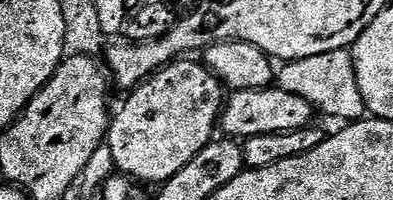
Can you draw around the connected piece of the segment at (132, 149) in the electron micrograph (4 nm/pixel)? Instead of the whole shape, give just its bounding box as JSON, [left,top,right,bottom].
[108,60,224,184]

